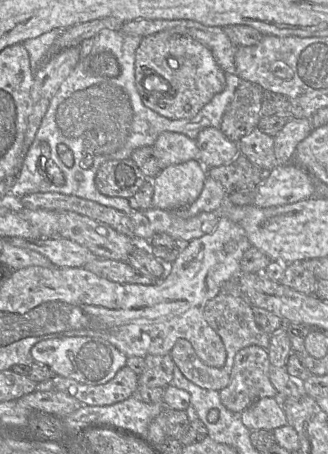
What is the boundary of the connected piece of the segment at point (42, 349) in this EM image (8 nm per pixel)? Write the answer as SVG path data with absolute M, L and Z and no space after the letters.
M60 337L37 342L31 348L35 362L49 366L56 375L88 385L110 381L126 365L128 357L109 342L94 337Z

